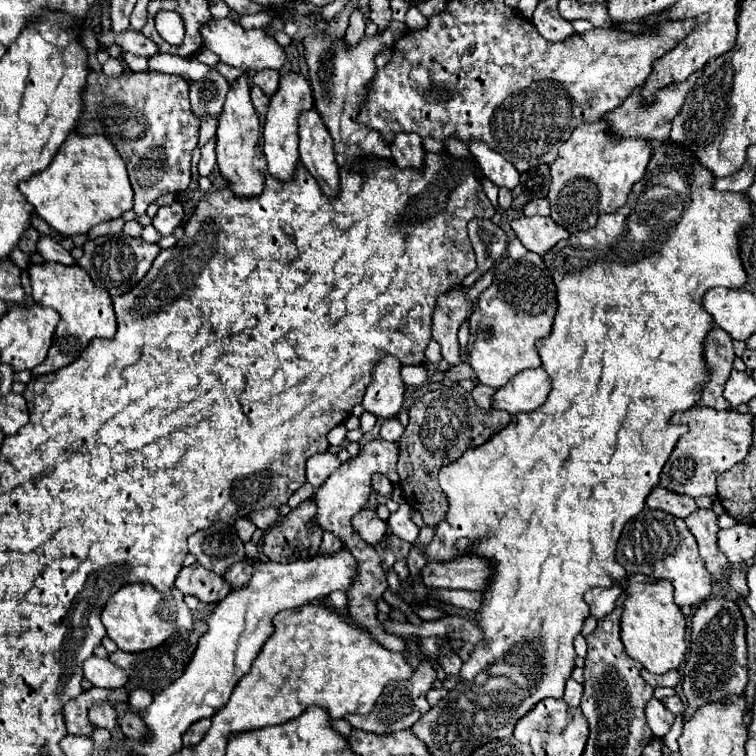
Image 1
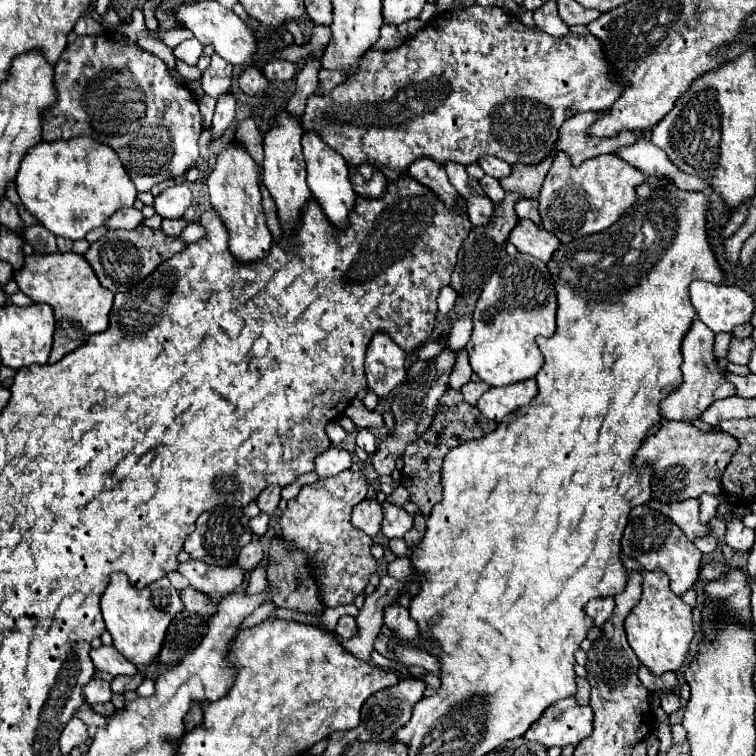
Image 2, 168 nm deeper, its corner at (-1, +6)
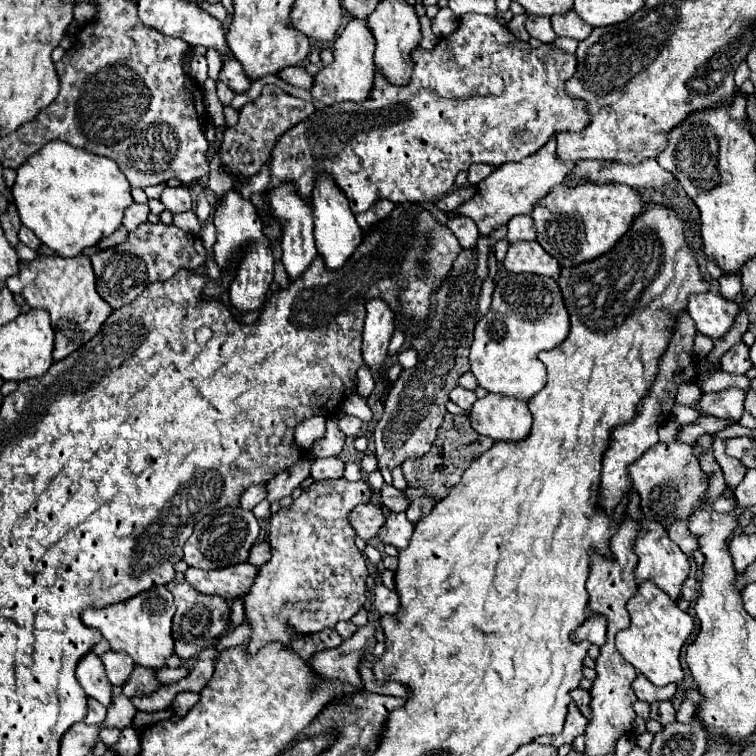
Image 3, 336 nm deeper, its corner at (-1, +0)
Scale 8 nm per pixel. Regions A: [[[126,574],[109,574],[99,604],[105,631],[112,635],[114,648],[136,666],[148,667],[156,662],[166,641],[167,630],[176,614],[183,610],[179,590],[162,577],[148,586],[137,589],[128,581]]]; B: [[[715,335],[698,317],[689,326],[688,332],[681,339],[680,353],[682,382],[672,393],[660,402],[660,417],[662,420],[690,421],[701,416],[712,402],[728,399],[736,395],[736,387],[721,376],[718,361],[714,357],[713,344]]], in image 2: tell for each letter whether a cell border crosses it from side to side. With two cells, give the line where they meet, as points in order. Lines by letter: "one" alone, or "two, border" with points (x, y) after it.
A: one
B: one

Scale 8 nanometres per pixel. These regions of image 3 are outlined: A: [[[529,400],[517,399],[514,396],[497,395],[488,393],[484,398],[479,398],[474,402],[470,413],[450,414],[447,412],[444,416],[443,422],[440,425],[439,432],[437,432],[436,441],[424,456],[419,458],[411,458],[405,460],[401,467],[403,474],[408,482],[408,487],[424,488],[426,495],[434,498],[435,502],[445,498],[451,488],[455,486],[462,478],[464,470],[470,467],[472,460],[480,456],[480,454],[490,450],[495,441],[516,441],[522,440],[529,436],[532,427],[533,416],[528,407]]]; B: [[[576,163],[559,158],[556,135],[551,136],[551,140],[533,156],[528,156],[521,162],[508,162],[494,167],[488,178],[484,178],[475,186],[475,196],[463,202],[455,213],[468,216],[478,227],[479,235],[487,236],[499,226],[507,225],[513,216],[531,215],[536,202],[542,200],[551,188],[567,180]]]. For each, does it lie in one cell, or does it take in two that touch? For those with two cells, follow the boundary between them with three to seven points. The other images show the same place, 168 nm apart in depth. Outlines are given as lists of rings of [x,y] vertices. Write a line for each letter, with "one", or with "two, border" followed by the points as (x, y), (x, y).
A: two, border (469, 413), (468, 418), (471, 425), (479, 433), (487, 435), (494, 441)
B: one

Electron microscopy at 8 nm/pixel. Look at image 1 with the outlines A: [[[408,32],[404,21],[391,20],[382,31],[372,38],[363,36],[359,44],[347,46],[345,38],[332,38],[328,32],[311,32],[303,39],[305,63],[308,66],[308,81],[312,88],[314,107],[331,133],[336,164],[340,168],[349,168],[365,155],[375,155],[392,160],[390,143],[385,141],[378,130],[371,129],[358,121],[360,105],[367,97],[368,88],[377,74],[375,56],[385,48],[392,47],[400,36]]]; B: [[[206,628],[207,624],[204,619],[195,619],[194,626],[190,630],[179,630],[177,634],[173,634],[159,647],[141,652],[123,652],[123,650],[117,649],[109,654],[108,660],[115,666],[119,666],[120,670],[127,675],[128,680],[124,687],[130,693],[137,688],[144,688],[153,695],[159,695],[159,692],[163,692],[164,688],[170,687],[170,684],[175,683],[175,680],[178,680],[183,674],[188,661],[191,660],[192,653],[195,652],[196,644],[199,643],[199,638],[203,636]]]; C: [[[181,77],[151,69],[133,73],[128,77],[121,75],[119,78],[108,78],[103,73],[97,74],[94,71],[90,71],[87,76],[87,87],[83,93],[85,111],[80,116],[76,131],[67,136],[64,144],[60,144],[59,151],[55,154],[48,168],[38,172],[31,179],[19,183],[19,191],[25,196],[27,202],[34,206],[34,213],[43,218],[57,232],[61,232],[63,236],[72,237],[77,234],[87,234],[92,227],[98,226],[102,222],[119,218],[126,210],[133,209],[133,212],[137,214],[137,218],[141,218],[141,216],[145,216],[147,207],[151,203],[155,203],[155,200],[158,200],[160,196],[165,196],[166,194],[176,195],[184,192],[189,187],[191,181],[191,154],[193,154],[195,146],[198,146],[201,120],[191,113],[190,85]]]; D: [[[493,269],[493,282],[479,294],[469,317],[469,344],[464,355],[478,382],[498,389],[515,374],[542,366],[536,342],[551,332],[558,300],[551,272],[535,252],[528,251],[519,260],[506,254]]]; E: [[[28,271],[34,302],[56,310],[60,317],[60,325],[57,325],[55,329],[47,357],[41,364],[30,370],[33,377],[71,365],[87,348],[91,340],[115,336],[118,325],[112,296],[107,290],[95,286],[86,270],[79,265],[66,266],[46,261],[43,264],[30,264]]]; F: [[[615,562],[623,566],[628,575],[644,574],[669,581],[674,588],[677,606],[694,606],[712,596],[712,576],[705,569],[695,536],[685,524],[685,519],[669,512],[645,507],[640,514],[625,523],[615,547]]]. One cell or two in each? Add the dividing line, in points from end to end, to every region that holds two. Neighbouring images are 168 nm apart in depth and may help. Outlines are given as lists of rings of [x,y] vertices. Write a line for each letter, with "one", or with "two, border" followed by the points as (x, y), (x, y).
A: one
B: one
C: two, border (75, 132), (99, 133), (112, 143), (126, 164), (133, 190), (132, 208)
D: one
E: one
F: one

